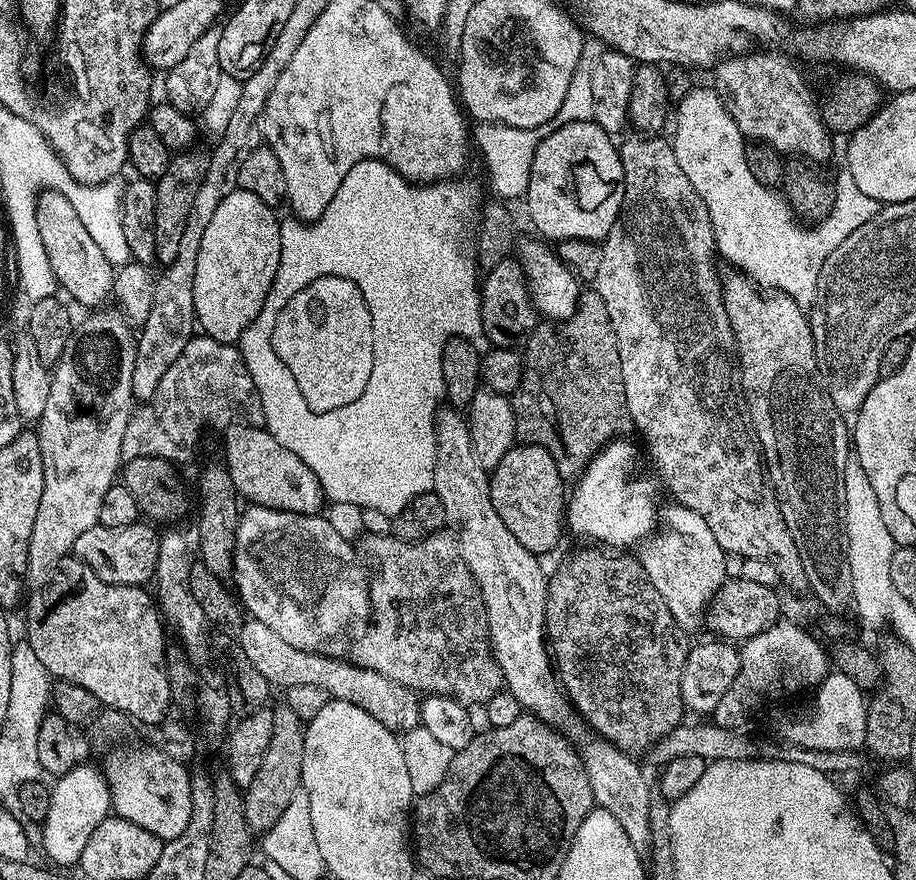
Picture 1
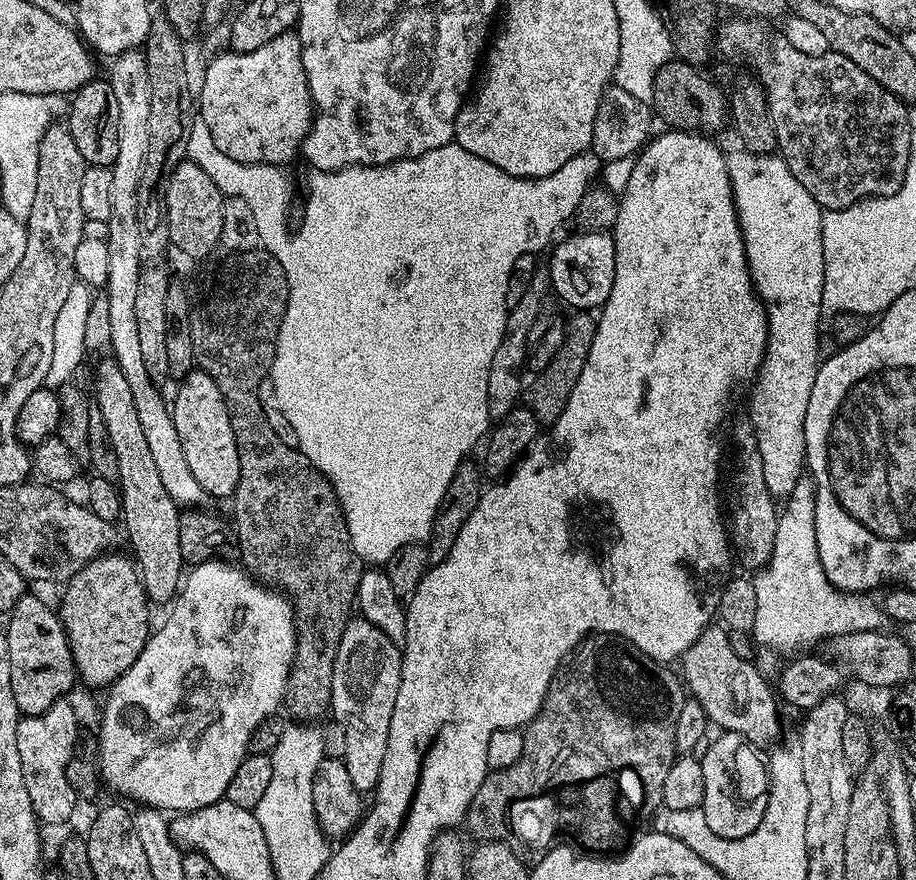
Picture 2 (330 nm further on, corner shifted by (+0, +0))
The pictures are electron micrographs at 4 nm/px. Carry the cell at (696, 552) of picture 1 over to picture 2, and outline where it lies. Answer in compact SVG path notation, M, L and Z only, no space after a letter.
M710 626L707 628L696 639L694 646L690 646L690 650L684 652L682 657L682 665L684 664L682 680L686 685L687 691L690 693L691 699L697 700L700 703L702 710L706 710L709 721L715 727L717 724L717 729L726 732L737 732L752 741L753 744L765 746L764 744L768 744L771 740L776 740L780 736L780 712L776 709L778 696L773 687L771 690L767 682L764 681L759 670L750 661L743 660L736 653L736 648L732 645L731 638L733 639L723 627Z

